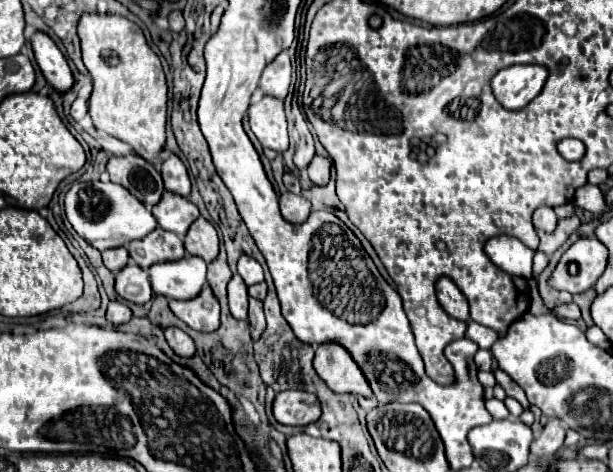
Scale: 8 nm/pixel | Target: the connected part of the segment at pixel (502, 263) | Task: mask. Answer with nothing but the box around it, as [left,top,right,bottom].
[484,234,534,280]

